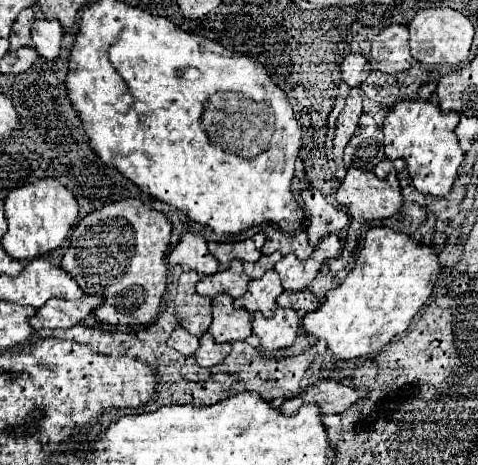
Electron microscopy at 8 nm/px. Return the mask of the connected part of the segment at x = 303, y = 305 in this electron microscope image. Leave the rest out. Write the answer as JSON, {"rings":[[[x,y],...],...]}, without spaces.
{"rings":[[[301,290],[301,292],[283,292],[277,298],[279,306],[287,306],[293,308],[297,312],[309,312],[309,310],[317,310],[319,308],[319,300],[309,292],[309,290]]]}

